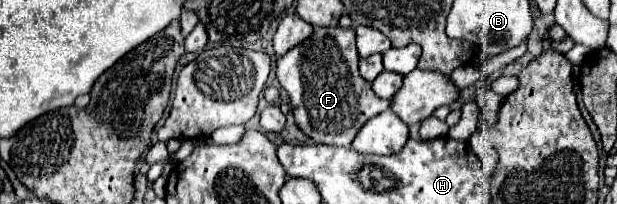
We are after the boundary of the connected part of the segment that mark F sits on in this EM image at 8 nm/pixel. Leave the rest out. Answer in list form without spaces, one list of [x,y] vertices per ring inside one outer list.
[[[317,27],[311,37],[295,45],[277,59],[277,79],[289,93],[299,129],[317,143],[351,147],[357,131],[377,113],[389,109],[391,101],[371,91],[371,83],[359,75],[359,53],[355,47],[355,29]]]

